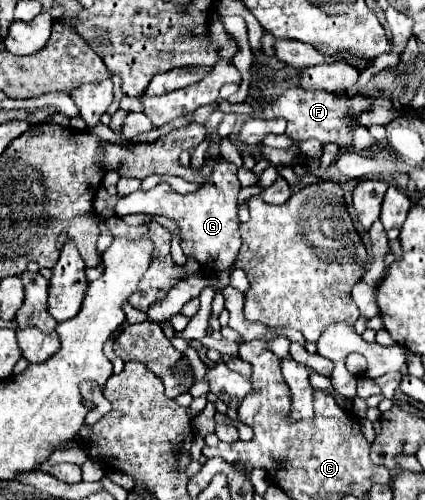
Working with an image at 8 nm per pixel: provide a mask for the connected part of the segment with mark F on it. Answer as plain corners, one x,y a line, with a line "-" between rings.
287,88
279,98
275,98
273,102
267,102
267,106
263,108
263,118
271,120
271,118
285,118
287,120
287,136
291,136
297,142
309,140
309,138
317,138
321,144
337,144
341,148
351,146
353,138
351,138
351,126
355,124
355,116
361,114
363,110
367,110
369,102
365,96
353,96
347,98
345,94
331,94
325,90
303,90
303,88

